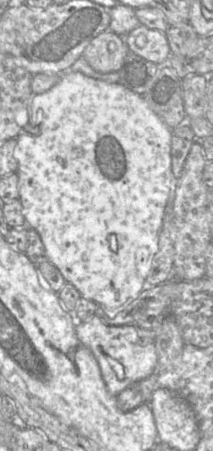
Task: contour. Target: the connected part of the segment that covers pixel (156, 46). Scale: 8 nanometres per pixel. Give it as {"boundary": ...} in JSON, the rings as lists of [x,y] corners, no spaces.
{"boundary":[[[140,24],[124,38],[130,51],[157,65],[164,65],[171,55],[165,32]]]}

